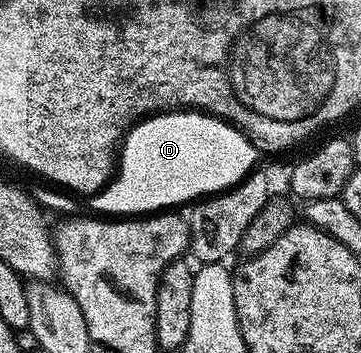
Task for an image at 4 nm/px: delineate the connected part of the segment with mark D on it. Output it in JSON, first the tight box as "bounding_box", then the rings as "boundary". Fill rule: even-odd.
{"bounding_box":[88,111,258,217],"boundary":[[[167,111],[157,113],[136,123],[126,132],[119,149],[116,173],[99,191],[88,198],[92,212],[109,217],[135,217],[166,209],[229,190],[256,168],[258,148],[240,128],[226,120],[198,111]]]}

